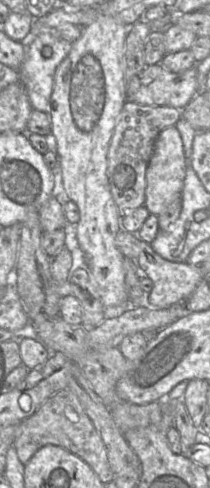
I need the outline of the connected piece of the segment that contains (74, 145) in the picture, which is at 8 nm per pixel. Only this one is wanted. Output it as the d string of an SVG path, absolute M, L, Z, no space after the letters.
M100 16L84 27L79 39L72 43L66 58L58 65L51 94L51 135L54 138L62 186L67 198L73 201L80 213L76 224L76 237L86 257L86 264L97 286L104 307L117 307L130 303L125 284L123 254L115 244L121 228L121 215L112 197L107 170L107 153L115 125L127 101L125 80L125 40L128 25L112 16Z

